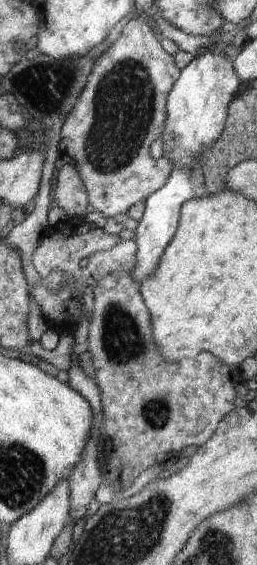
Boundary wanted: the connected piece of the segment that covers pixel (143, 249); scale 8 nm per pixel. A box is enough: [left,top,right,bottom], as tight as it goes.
[130,166,195,284]

